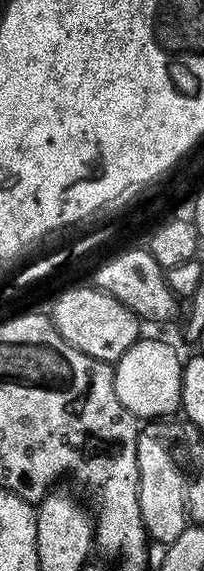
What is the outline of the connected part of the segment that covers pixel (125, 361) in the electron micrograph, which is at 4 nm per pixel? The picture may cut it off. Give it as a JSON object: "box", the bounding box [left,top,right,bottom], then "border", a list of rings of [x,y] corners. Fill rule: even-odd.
{"box":[114,337,184,421],"border":[[[141,337],[114,364],[117,397],[143,421],[162,420],[174,416],[181,407],[184,360],[167,343]]]}

